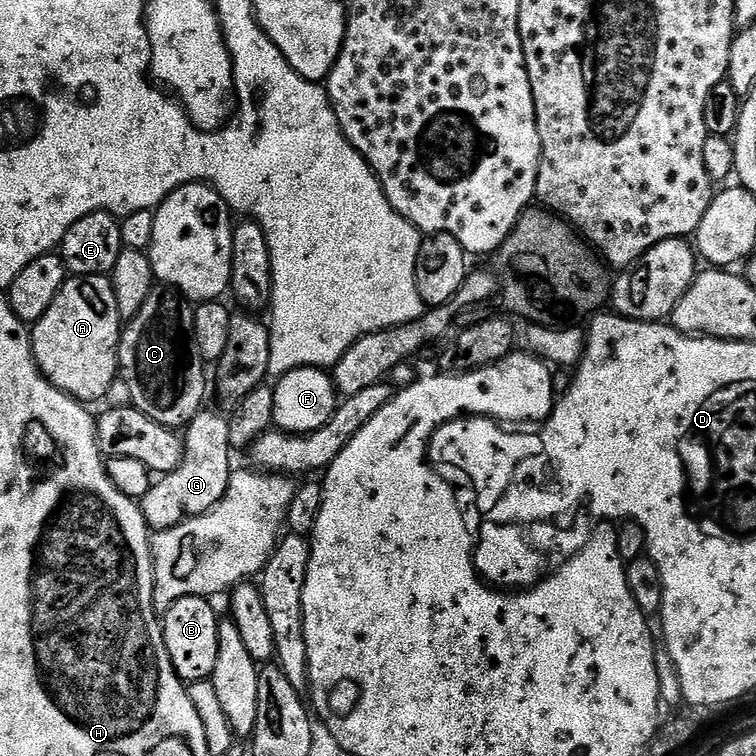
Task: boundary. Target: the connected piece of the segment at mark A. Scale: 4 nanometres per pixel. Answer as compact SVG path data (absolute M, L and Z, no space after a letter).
M69 275L58 290L54 302L50 302L50 310L46 310L46 314L42 314L42 318L31 325L30 331L36 365L53 386L81 402L104 400L108 387L118 377L118 349L122 331L118 302L108 276Z

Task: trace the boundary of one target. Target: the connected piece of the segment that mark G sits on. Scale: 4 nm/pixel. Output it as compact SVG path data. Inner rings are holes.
M201 410L189 420L182 432L184 441L184 457L173 472L165 472L153 483L147 494L139 501L149 529L161 532L173 528L192 516L210 510L224 497L228 483L232 481L234 465L228 457L228 422L216 412Z

